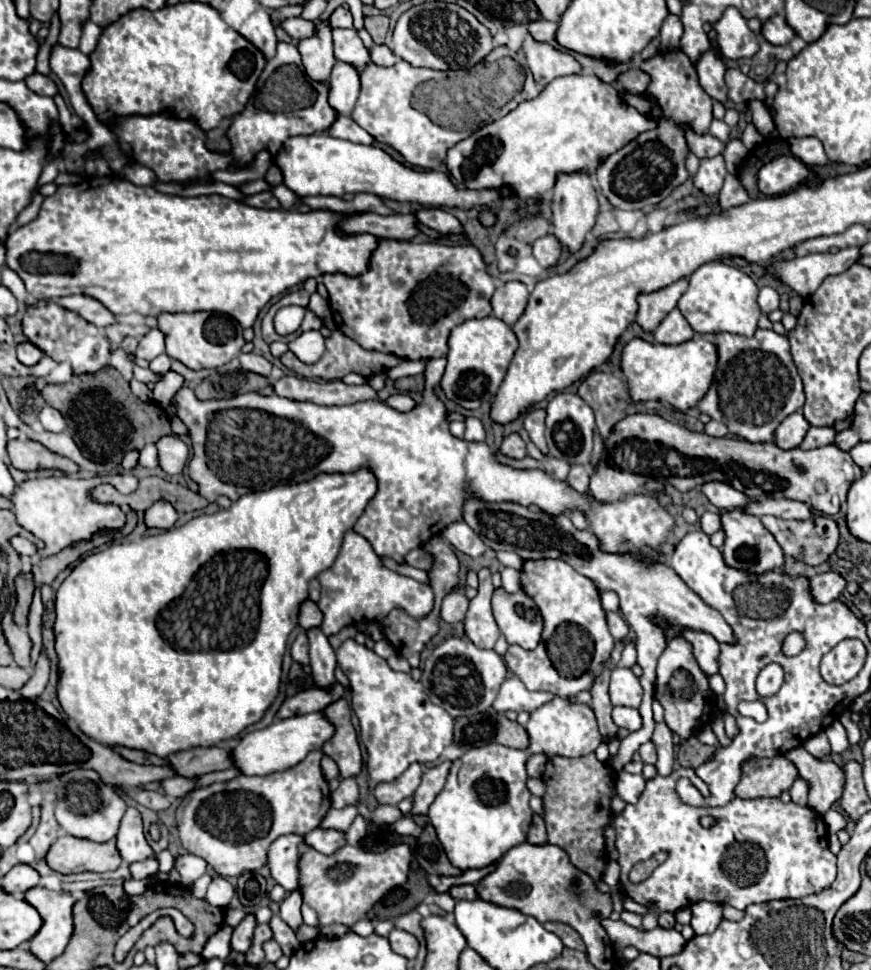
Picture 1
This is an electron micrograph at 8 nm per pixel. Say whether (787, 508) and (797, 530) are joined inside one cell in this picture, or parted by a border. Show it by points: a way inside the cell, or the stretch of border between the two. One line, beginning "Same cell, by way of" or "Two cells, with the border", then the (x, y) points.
Two cells, with the border (760, 518), (764, 515), (775, 515), (776, 517), (781, 517), (789, 520), (806, 520), (812, 517), (812, 509)

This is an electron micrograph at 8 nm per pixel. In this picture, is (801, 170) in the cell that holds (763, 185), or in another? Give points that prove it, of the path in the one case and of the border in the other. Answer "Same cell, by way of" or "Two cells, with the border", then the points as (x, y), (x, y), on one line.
Same cell, by way of (769, 190)

